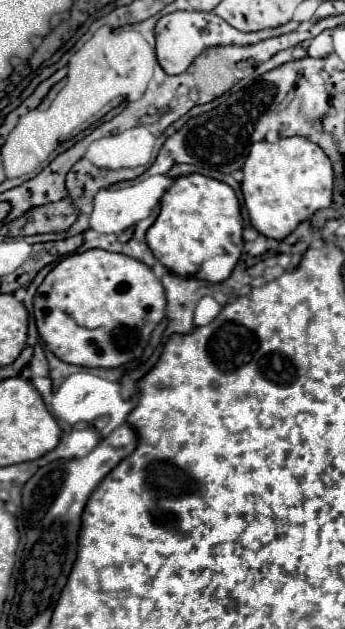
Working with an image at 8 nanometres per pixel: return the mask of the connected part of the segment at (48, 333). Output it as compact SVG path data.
M105 249L67 255L45 277L35 295L35 323L47 347L65 363L115 369L137 361L151 341L155 327L165 319L165 289L145 263Z

